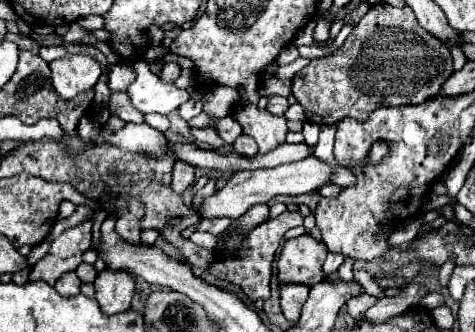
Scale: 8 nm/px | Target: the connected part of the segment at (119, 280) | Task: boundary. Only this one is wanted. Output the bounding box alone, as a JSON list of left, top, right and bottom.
[94,269,134,315]

